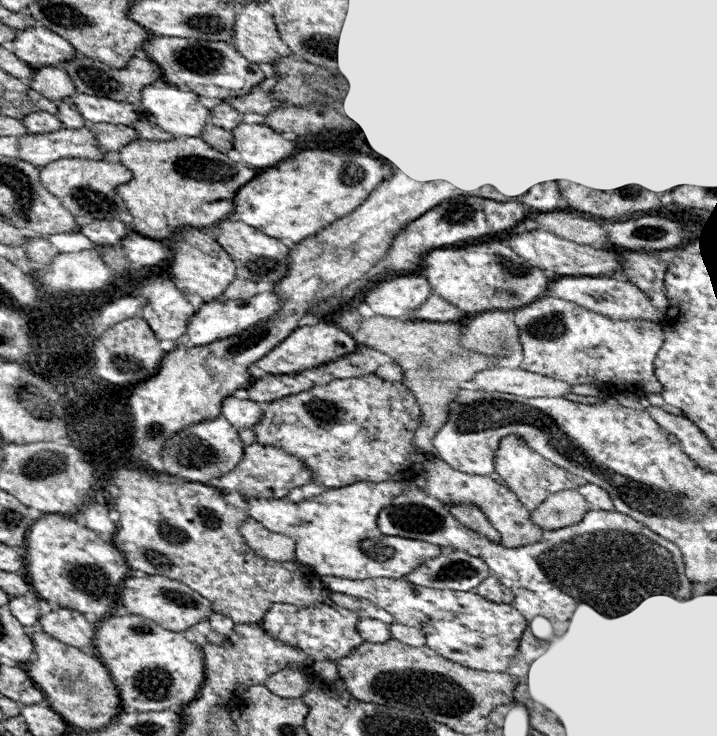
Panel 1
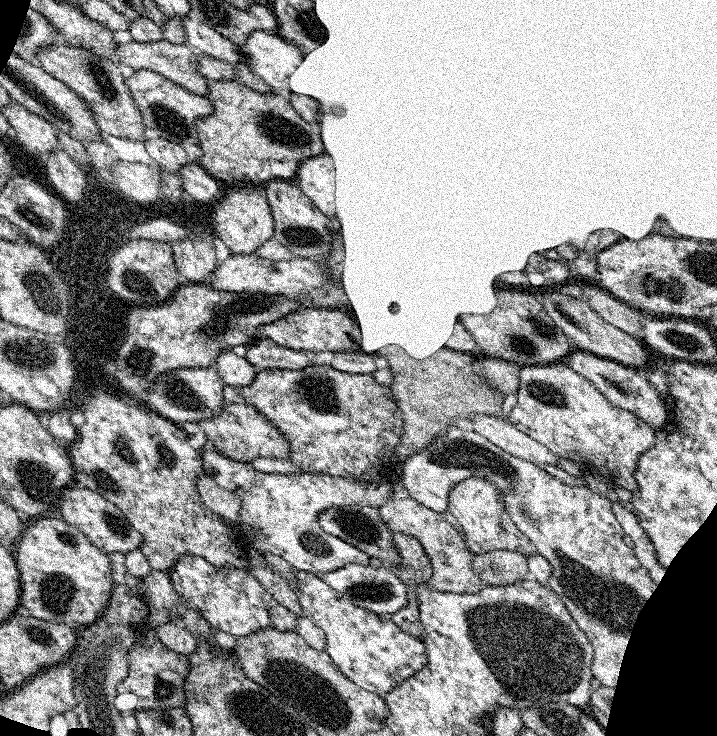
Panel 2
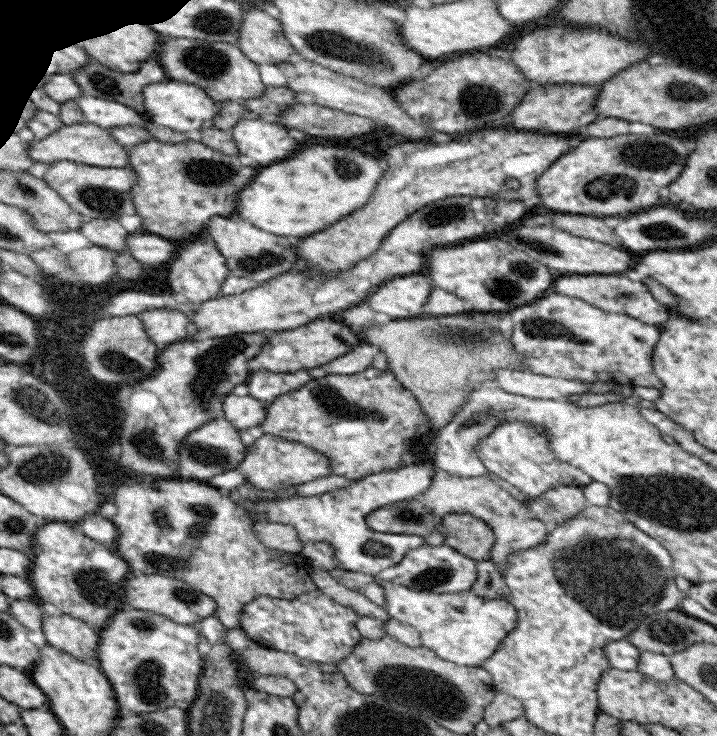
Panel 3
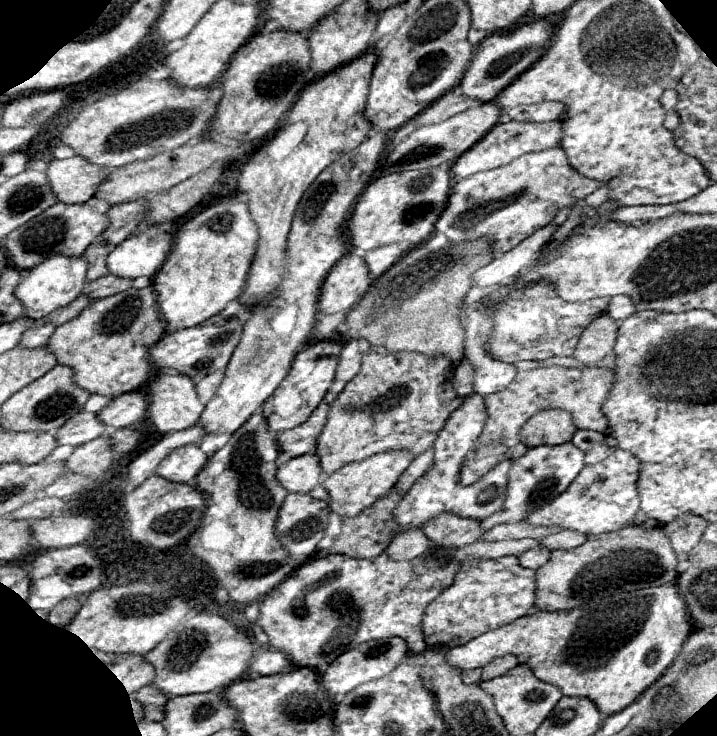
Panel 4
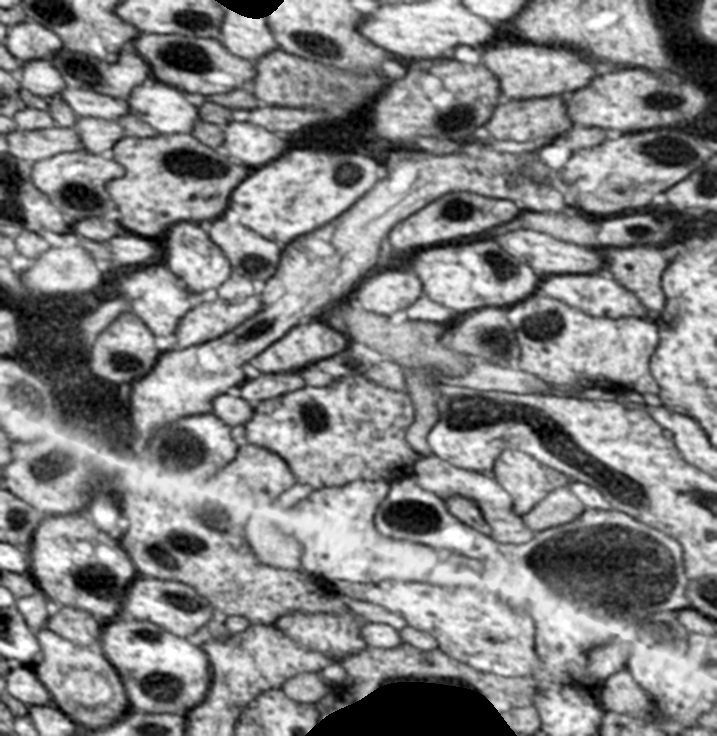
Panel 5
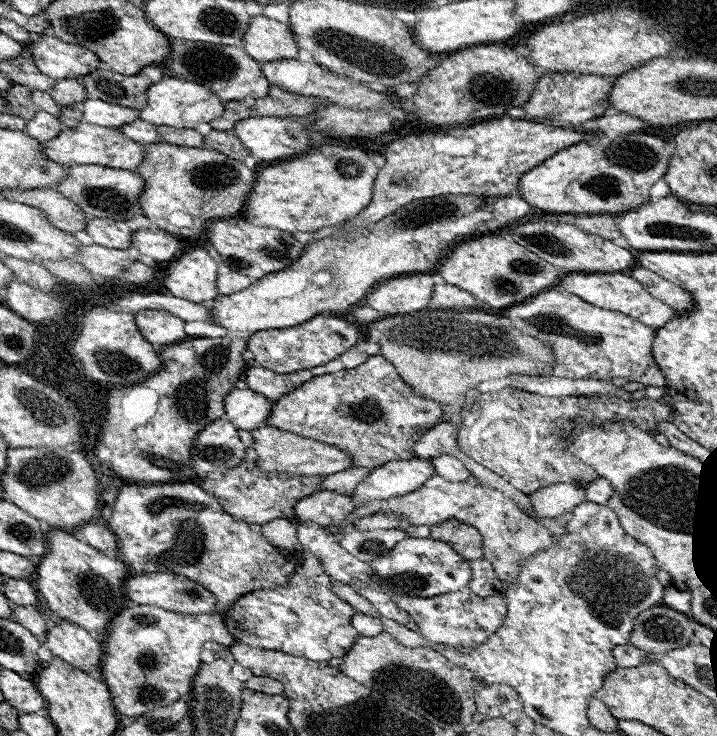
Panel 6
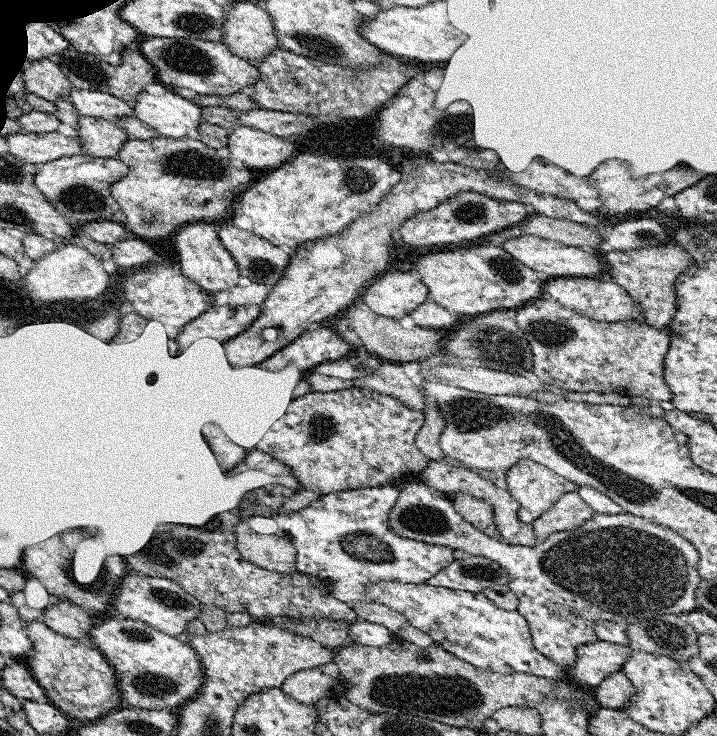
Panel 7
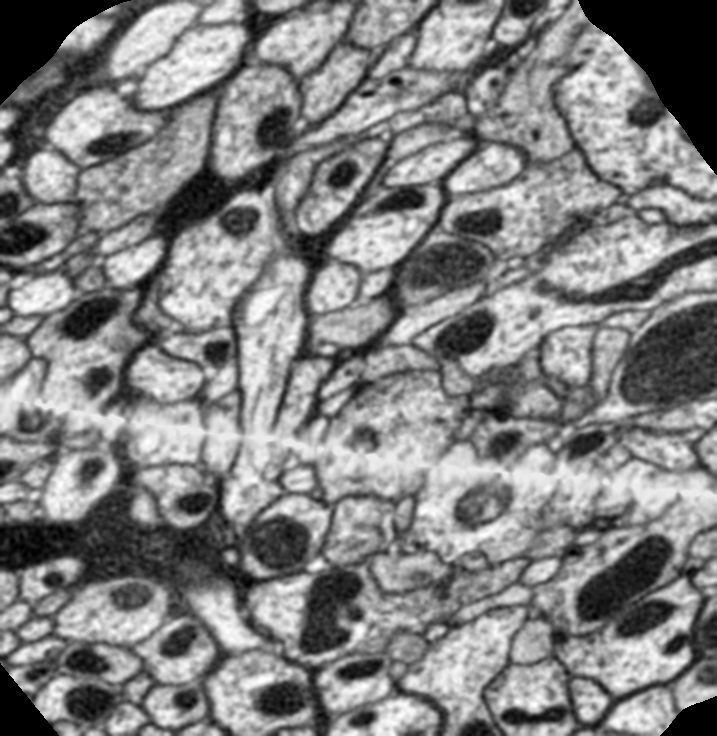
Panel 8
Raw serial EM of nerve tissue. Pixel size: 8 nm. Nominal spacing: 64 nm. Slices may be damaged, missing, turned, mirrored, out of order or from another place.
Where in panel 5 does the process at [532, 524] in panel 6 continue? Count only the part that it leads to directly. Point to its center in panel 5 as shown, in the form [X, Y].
[432, 474]

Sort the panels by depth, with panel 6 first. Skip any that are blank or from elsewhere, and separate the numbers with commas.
6, 4, 3, 2, 1, 5, 7, 8

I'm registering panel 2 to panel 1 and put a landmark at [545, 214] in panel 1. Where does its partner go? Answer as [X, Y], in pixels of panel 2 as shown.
[586, 287]

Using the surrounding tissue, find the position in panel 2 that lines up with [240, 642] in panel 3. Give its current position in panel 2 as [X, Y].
[154, 585]

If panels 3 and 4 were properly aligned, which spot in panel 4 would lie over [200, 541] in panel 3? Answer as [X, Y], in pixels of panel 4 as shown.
[351, 603]

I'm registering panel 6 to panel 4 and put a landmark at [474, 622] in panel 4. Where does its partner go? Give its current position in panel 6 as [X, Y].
[281, 636]

